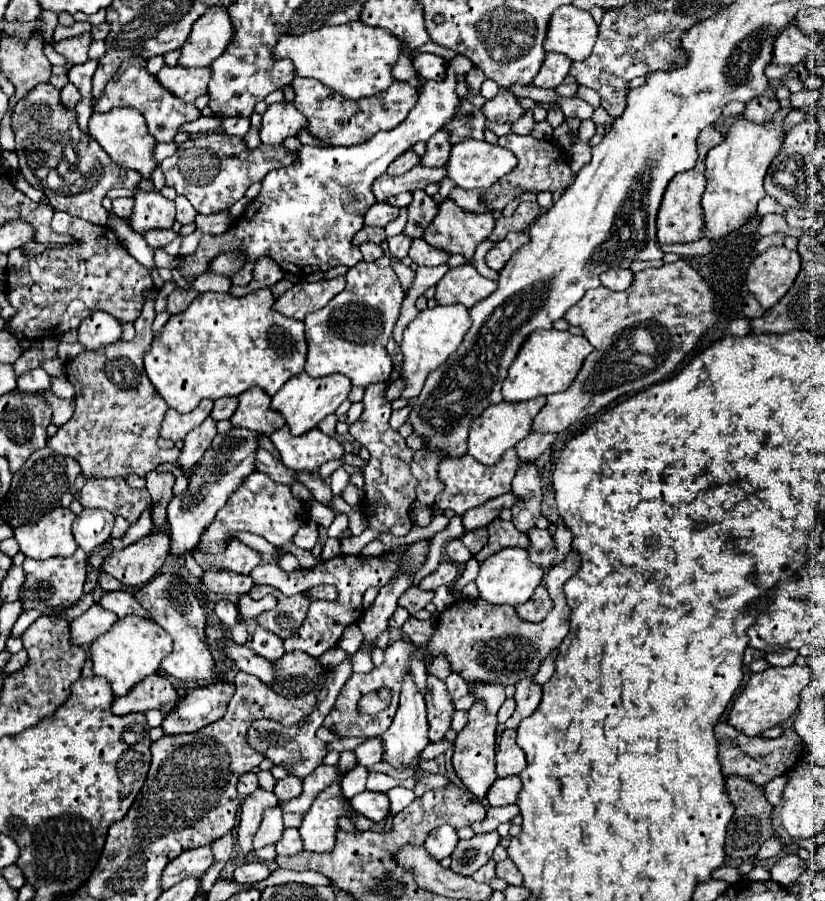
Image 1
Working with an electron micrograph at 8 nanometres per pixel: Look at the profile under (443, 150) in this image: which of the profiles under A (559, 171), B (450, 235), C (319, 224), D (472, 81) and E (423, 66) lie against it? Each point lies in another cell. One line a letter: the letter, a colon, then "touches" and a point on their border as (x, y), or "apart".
A: apart
B: apart
C: touches (435, 132)
D: apart
E: apart

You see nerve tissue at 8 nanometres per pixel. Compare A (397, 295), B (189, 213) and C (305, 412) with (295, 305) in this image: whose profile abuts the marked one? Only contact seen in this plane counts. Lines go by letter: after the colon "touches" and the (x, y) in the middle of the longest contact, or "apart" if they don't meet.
A: touches (329, 300)
B: apart
C: apart

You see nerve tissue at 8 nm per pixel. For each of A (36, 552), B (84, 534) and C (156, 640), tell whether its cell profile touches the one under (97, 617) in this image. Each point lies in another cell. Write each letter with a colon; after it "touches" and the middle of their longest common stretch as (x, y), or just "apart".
A: apart
B: apart
C: touches (103, 634)

